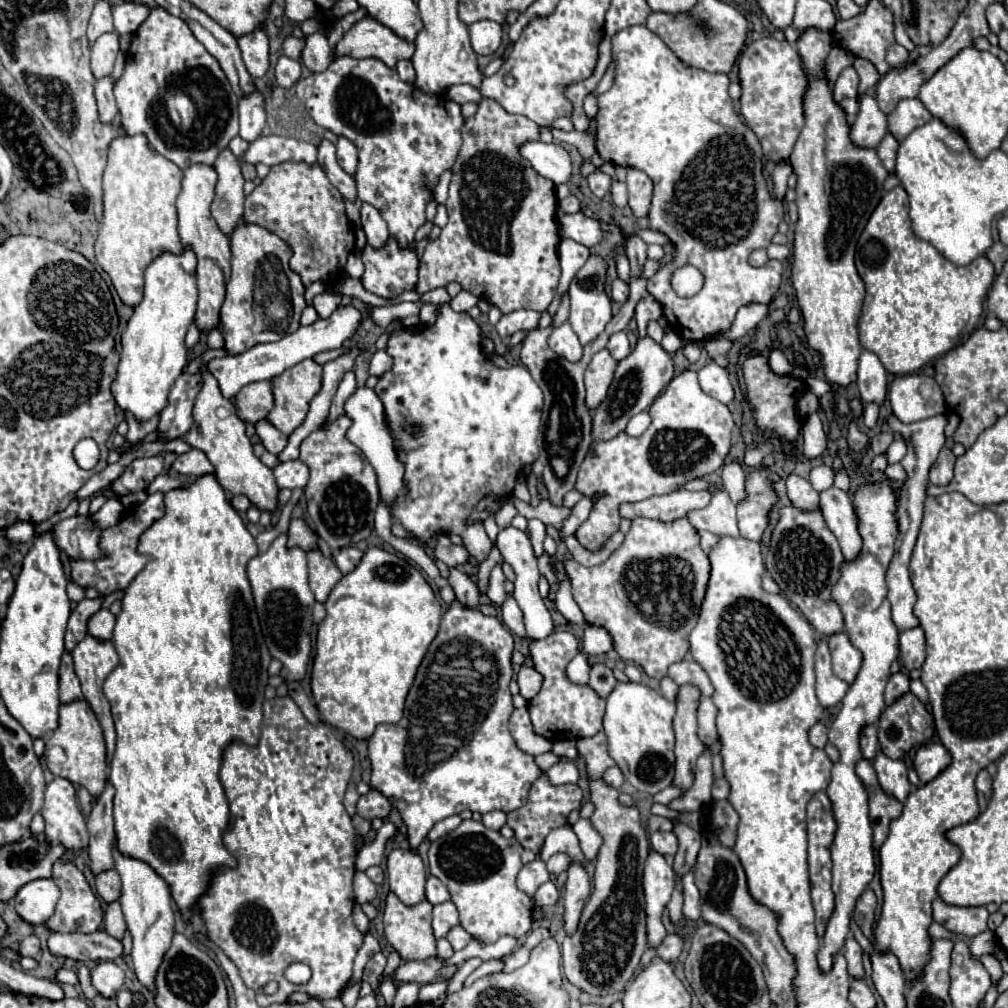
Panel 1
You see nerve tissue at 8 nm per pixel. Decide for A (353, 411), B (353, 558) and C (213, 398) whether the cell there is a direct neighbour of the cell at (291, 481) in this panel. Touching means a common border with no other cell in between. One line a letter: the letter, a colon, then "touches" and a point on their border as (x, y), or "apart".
A: apart
B: apart
C: touches (275, 479)

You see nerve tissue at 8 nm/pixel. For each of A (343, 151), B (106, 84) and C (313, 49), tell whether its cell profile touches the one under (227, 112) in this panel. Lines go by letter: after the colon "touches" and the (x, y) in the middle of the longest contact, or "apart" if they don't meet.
A: apart
B: touches (115, 102)
C: apart

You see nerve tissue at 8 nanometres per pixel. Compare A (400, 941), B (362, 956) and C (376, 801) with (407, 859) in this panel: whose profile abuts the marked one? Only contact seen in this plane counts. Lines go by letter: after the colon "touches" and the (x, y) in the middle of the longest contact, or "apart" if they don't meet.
A: touches (403, 902)
B: apart
C: apart

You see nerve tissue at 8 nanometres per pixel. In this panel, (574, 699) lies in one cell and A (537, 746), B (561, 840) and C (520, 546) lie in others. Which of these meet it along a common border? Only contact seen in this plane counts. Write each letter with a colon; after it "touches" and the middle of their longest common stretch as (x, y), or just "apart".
A: touches (533, 728)
B: apart
C: touches (545, 637)

